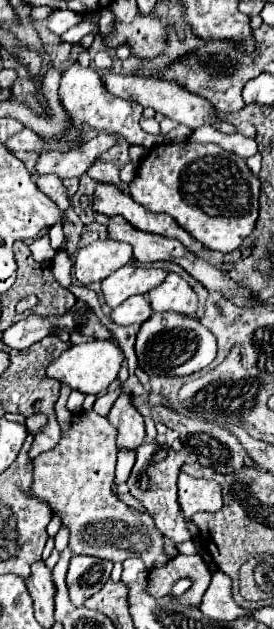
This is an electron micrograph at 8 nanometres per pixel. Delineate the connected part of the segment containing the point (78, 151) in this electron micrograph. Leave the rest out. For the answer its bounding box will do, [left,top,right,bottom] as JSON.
[36,134,114,180]

